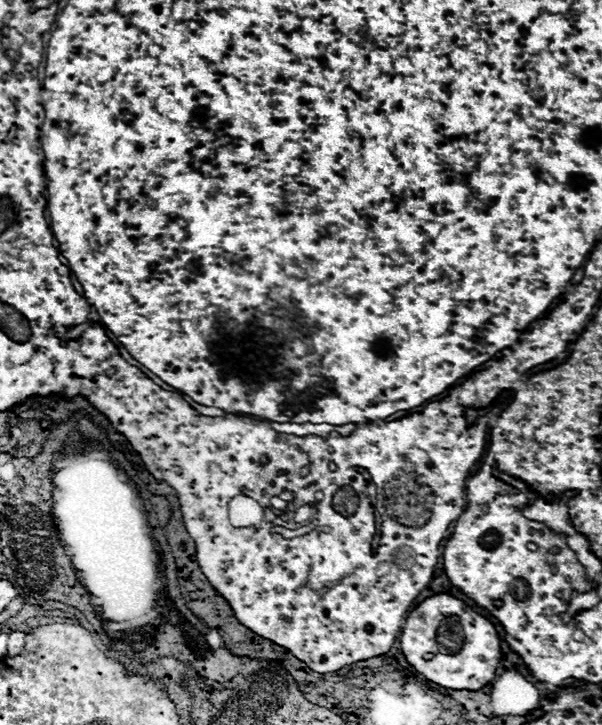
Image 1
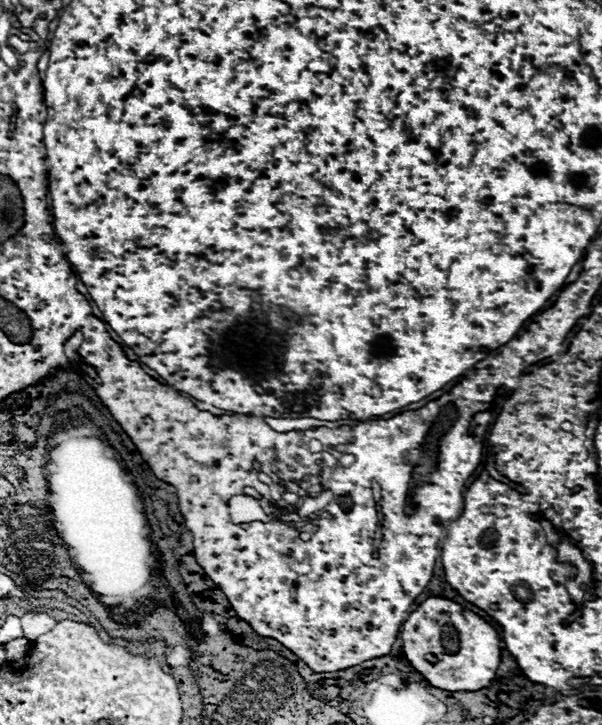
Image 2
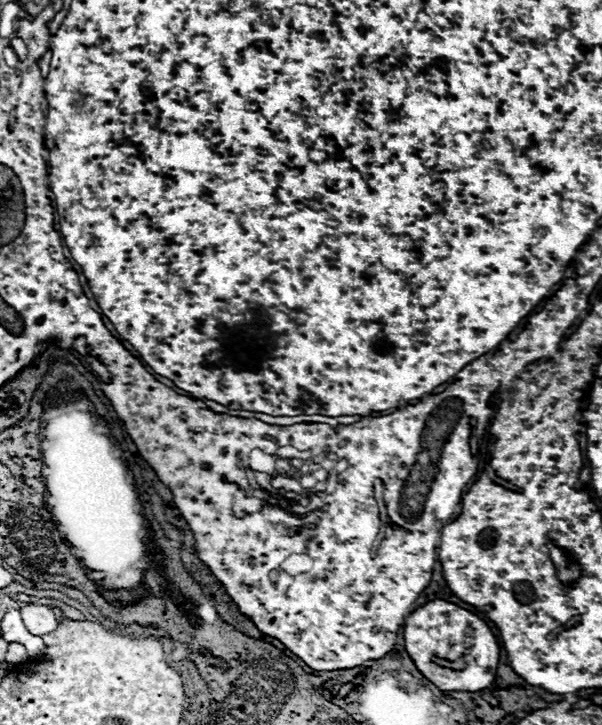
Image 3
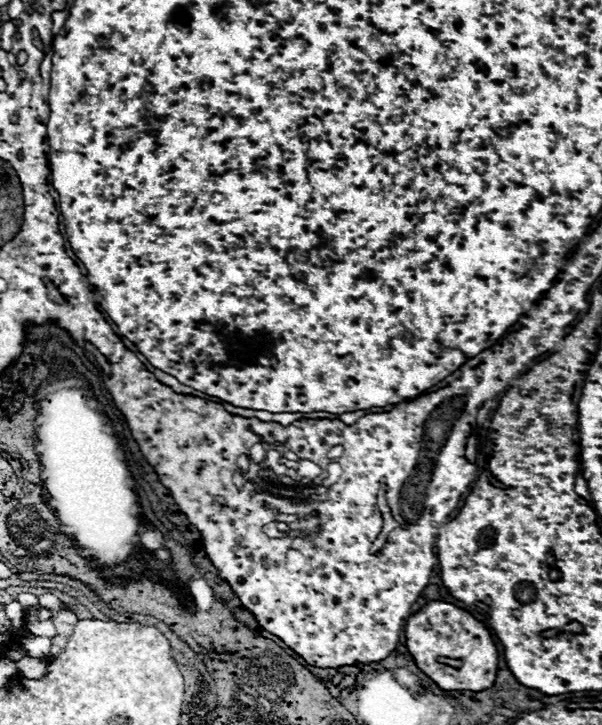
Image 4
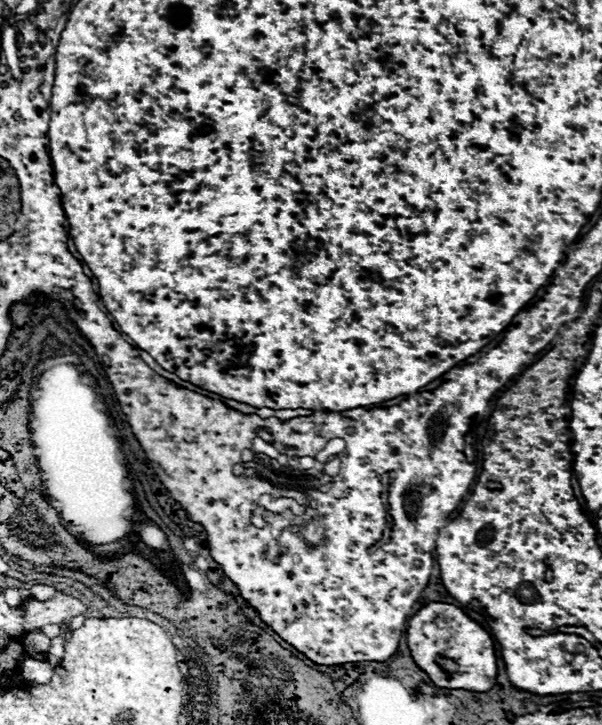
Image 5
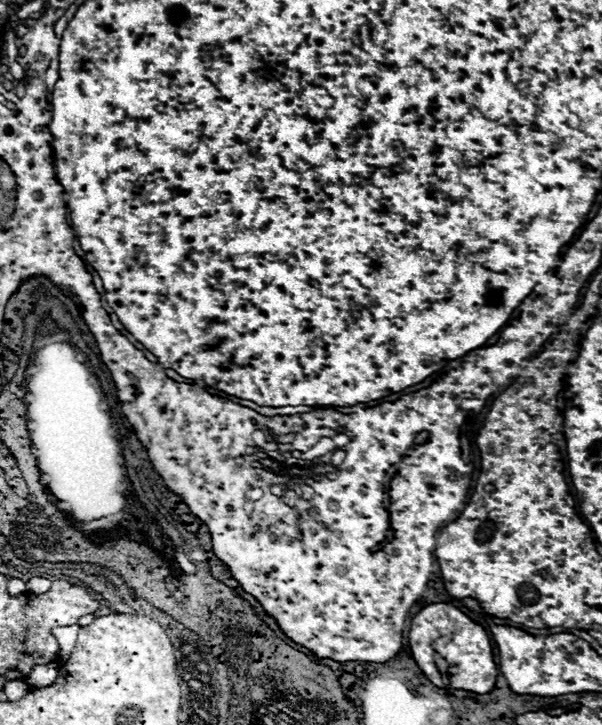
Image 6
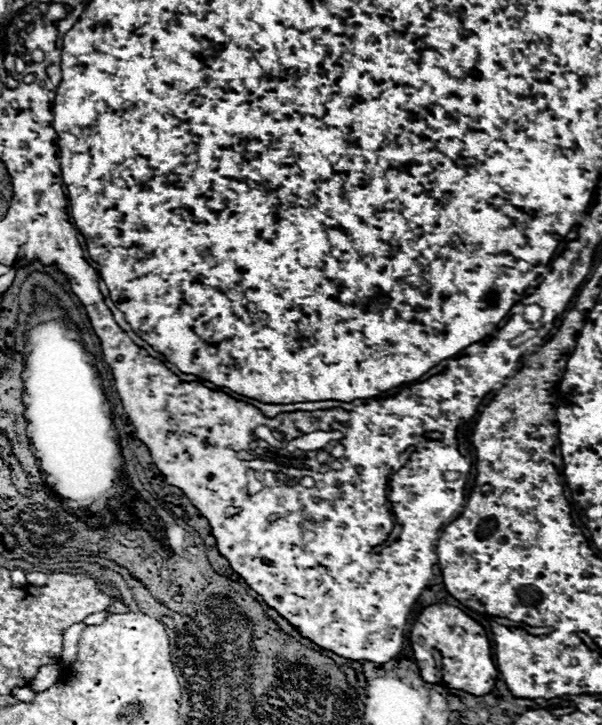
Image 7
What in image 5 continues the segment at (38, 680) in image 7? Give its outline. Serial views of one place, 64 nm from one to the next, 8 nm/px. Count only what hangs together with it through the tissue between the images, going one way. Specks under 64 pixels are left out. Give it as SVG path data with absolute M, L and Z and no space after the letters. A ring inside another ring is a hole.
M32 658L26 660L22 668L22 678L34 684L44 684L48 678L52 678L52 674L54 674L54 666L50 662L38 662Z

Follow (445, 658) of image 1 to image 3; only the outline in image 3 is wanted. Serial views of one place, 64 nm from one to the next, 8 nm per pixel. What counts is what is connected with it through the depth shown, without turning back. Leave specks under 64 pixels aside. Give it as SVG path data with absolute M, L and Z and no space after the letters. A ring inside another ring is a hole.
M430 600L414 610L404 624L404 642L416 668L444 692L478 692L494 682L500 646L492 630L476 614L452 602ZM444 662L448 666L444 666Z

